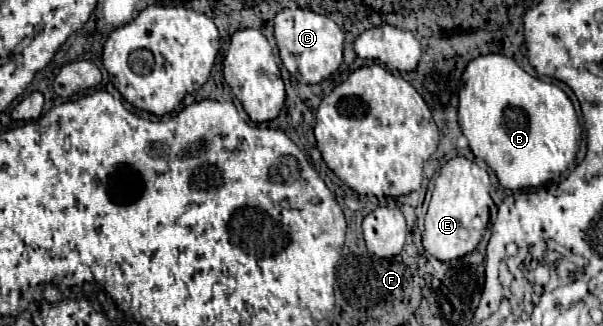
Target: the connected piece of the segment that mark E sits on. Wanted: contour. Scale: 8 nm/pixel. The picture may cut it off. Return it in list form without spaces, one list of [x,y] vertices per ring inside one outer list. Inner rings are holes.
[[[457,156],[441,168],[435,180],[423,230],[423,248],[431,256],[435,256],[441,262],[449,262],[477,248],[489,224],[489,204],[491,204],[489,188],[491,182],[487,170],[479,168],[475,162],[469,162],[467,158]]]

